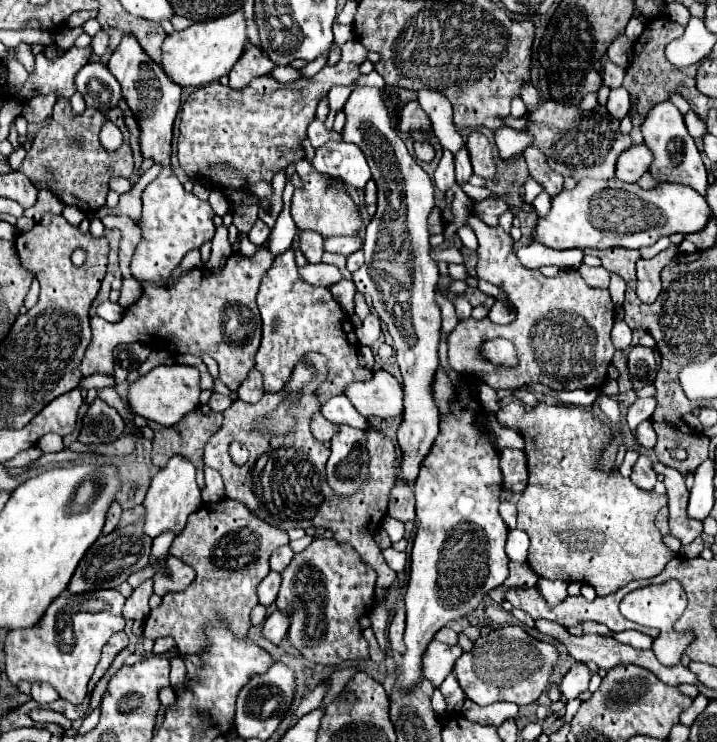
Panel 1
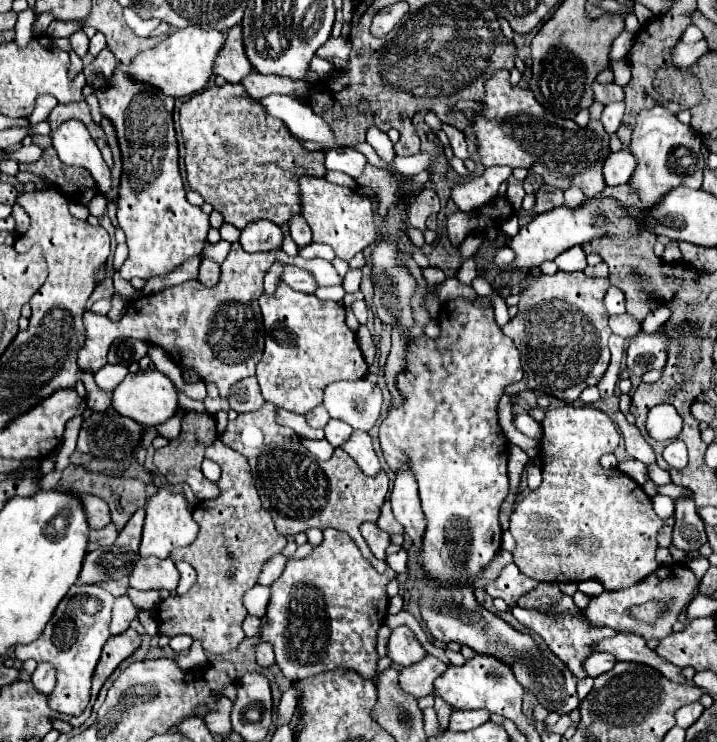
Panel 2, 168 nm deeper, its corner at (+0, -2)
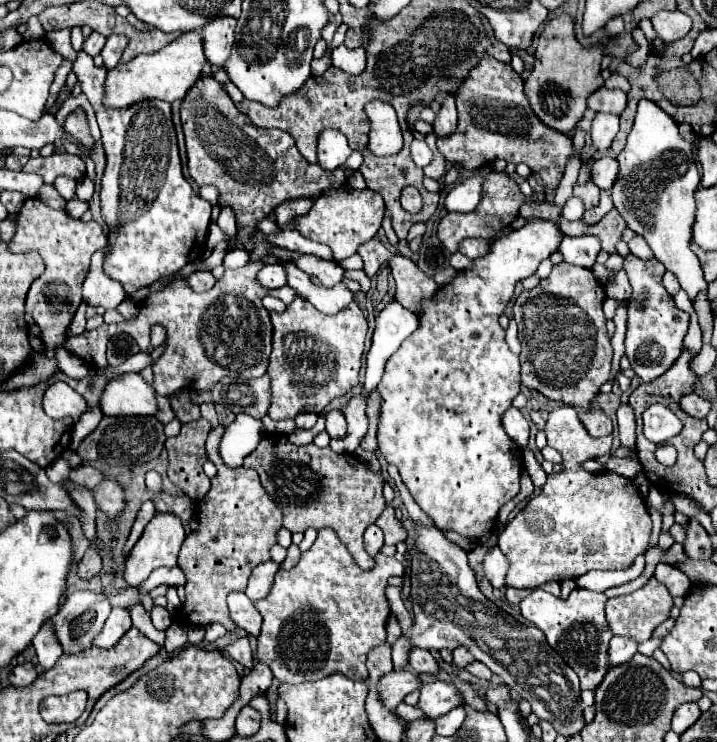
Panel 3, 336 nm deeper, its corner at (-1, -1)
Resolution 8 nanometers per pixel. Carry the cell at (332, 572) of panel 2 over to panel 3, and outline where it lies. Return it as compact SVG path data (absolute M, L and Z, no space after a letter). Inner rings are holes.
M320 529L312 549L302 553L298 565L290 571L280 569L268 597L260 599L256 605L264 619L262 633L258 637L258 661L266 663L280 683L318 681L334 673L342 673L354 681L366 681L366 655L372 647L386 641L386 621L390 617L390 605L384 595L386 585L392 575L402 573L402 563L396 557L386 557L382 553L374 557L372 569L362 571L352 561L348 549L340 543L336 533L332 529Z

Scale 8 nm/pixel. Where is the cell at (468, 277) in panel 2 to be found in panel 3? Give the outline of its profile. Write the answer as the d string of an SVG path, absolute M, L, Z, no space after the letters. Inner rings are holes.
M466 237L460 241L458 245L458 251L464 253L466 257L470 259L476 259L476 257L482 257L486 253L486 245L490 243L490 239L474 239L474 237Z

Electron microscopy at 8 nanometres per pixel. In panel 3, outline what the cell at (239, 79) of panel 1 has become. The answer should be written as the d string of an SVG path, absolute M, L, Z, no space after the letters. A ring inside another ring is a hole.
M222 17L214 19L214 23L206 23L206 27L198 31L202 35L202 45L210 65L222 67L230 57L230 49L234 45L234 27L236 21L232 17Z

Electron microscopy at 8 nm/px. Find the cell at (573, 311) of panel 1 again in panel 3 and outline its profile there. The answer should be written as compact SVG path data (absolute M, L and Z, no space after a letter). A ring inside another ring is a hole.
M558 263L538 287L522 291L514 303L518 341L522 345L522 385L552 401L572 405L594 437L612 433L612 419L590 407L600 387L610 379L612 347L602 313L604 299L604 287L596 281L590 269Z

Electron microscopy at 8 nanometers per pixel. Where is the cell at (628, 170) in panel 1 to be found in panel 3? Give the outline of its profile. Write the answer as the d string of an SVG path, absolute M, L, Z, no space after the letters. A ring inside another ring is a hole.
M602 157L592 165L592 181L600 189L610 189L618 177L618 163L614 157Z

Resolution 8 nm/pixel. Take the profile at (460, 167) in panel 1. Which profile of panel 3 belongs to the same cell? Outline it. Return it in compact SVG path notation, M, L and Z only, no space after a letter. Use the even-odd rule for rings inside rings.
M446 95L444 97L444 103L440 107L440 111L436 113L436 119L432 123L434 127L434 133L440 137L440 135L450 135L456 131L456 121L458 121L458 115L456 115L456 105L454 105L454 95Z

